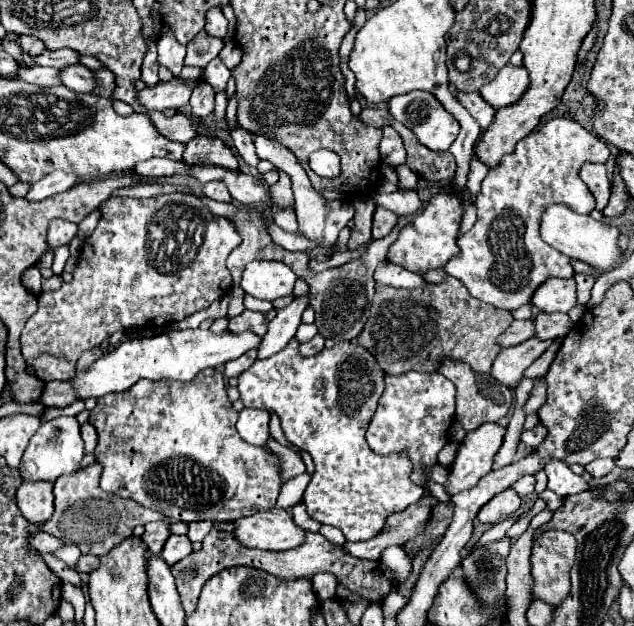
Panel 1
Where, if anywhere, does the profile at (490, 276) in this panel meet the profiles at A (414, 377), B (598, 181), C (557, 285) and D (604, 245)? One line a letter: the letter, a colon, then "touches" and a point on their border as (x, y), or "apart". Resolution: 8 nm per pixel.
A: apart
B: touches (584, 182)
C: touches (543, 282)
D: touches (539, 226)

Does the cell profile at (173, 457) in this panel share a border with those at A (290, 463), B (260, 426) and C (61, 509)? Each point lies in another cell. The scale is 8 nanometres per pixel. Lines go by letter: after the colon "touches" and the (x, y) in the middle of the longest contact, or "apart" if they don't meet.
A: touches (279, 464)
B: touches (243, 439)
C: touches (123, 497)

